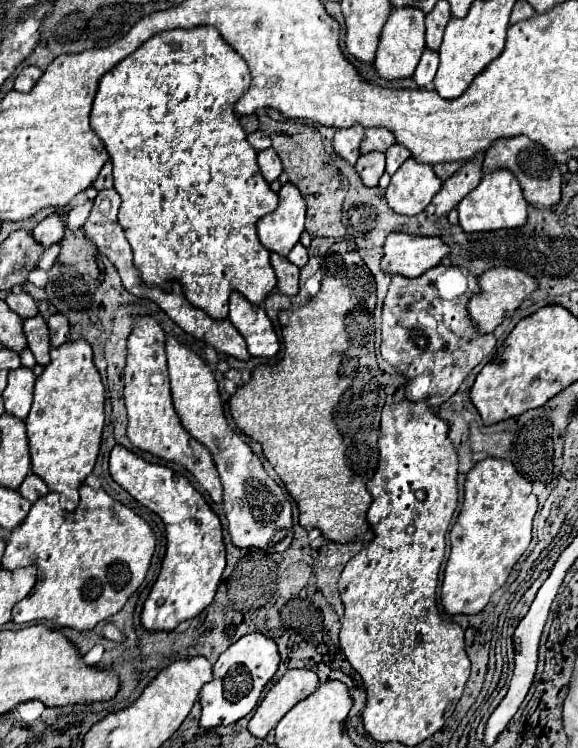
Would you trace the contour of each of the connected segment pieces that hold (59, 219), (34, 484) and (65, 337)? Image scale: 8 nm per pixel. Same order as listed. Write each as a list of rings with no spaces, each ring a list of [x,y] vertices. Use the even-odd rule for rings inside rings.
[[[53,213],[51,217],[45,217],[35,229],[33,229],[33,233],[35,233],[35,239],[39,241],[39,243],[43,243],[43,247],[49,247],[49,245],[53,245],[53,243],[57,243],[57,241],[61,241],[63,239],[63,235],[65,235],[65,227],[63,227],[63,221],[65,217],[63,215],[57,215],[57,213]]]
[[[29,473],[27,477],[25,477],[25,481],[21,483],[21,487],[19,487],[19,493],[25,497],[25,499],[29,499],[31,503],[33,501],[37,501],[41,495],[45,495],[49,489],[47,489],[47,485],[43,483],[43,479],[39,479],[39,475],[35,475],[35,473]]]
[[[55,313],[47,319],[49,335],[51,335],[51,347],[59,347],[61,343],[69,341],[69,323],[67,317],[61,313]]]

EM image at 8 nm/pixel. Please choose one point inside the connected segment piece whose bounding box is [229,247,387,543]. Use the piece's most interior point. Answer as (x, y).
(316, 412)

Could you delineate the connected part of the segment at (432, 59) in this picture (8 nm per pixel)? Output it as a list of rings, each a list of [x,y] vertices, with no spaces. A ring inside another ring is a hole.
[[[425,49],[423,55],[421,55],[421,61],[419,61],[419,65],[417,65],[415,73],[413,73],[413,81],[415,81],[419,87],[431,85],[437,67],[439,67],[439,55],[437,55],[437,51]]]

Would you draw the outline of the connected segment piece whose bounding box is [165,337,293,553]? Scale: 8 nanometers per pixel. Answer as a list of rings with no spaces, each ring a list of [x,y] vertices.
[[[173,337],[167,339],[167,363],[175,411],[191,437],[209,449],[223,485],[223,511],[235,547],[257,547],[267,553],[283,553],[293,541],[291,503],[283,489],[265,473],[253,449],[227,425],[217,381],[205,361]]]

